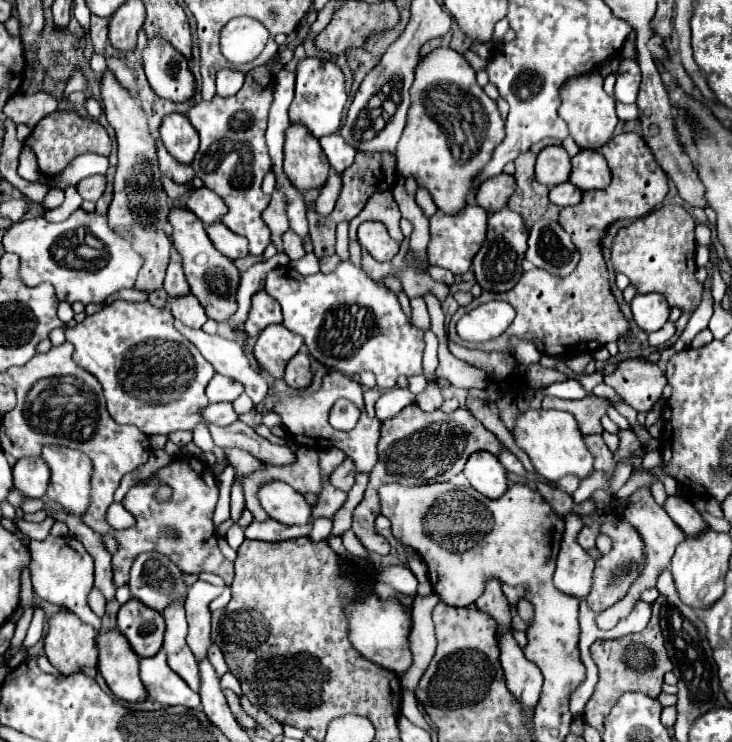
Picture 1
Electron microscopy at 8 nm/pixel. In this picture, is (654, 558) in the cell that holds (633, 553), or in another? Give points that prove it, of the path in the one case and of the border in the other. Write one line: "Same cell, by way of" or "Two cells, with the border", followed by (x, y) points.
Two cells, with the border (615, 605), (623, 597), (627, 596), (631, 585), (641, 574), (642, 564), (644, 563), (644, 543), (640, 533), (629, 521), (620, 516)

